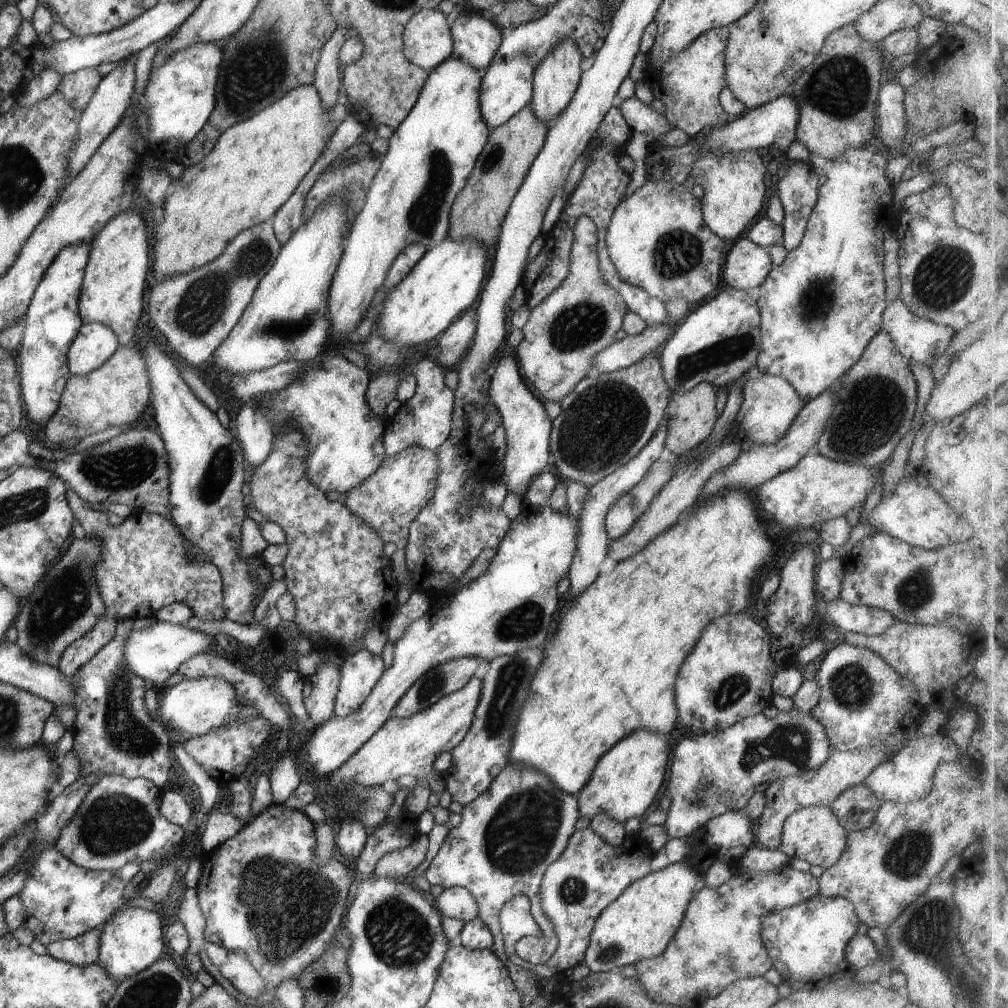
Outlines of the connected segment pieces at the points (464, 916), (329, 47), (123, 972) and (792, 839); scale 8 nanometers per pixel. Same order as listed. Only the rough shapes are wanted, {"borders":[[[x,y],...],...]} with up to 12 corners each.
{"borders":[[[461,886],[437,897],[444,917],[467,923],[478,917],[475,898]],[[338,27],[321,50],[312,85],[324,107],[338,102],[339,52],[351,34]],[[141,907],[101,928],[98,964],[118,982],[154,965],[162,922]],[[807,806],[783,824],[781,849],[827,869],[848,831],[830,807]]]}

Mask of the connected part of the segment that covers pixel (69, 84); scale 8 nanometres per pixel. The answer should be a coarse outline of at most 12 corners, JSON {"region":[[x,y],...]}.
{"region":[[97,68],[62,76],[57,91],[83,112],[102,80]]}

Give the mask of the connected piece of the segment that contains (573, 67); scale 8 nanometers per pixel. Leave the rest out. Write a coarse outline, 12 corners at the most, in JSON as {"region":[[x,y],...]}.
{"region":[[564,39],[536,67],[529,105],[548,129],[583,73],[576,43]]}

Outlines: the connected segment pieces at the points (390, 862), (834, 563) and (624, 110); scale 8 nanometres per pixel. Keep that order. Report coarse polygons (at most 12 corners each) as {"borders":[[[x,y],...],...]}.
{"borders":[[[428,837],[408,846],[376,863],[380,877],[398,879],[426,860]],[[838,557],[821,561],[817,592],[823,603],[839,598],[844,578]],[[638,97],[618,108],[633,132],[656,138],[675,126]]]}

